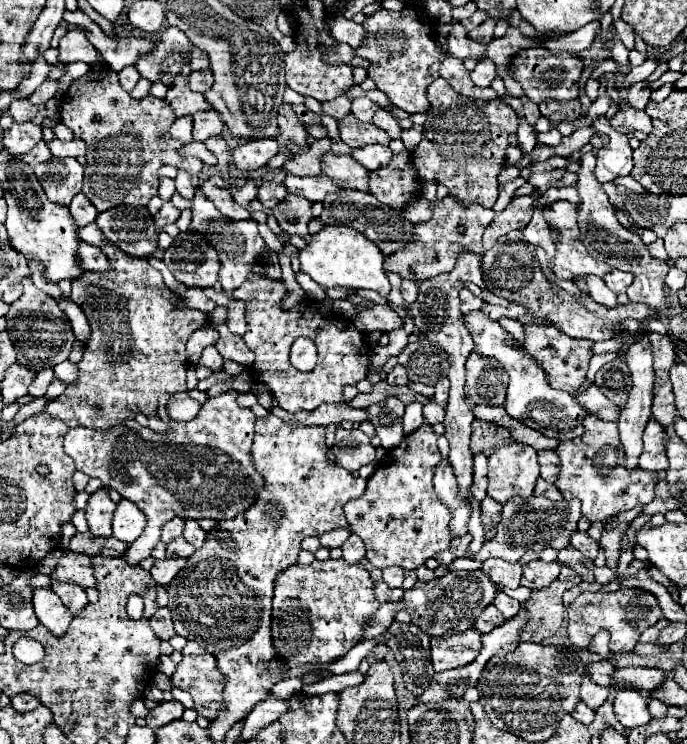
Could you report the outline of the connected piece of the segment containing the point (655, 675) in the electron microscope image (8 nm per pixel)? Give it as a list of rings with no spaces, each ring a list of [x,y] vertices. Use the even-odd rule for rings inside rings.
[[[622,668],[616,672],[616,680],[628,680],[628,684],[636,684],[636,688],[654,690],[664,684],[666,672],[660,668]]]

